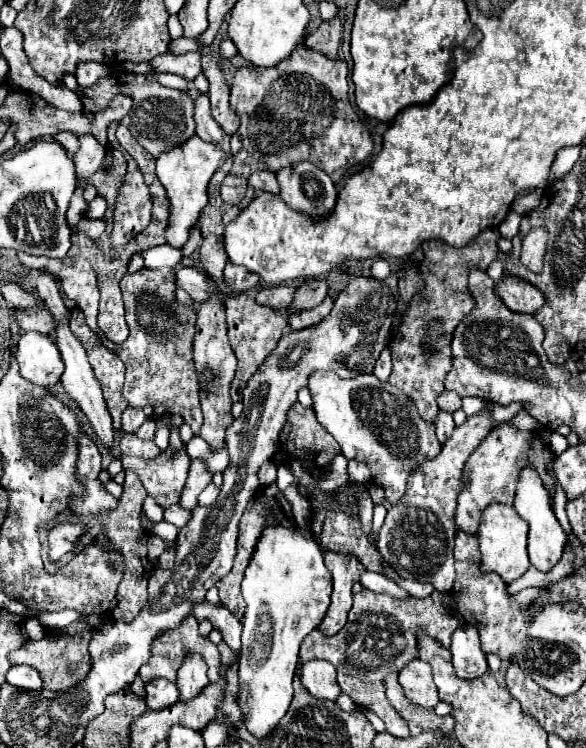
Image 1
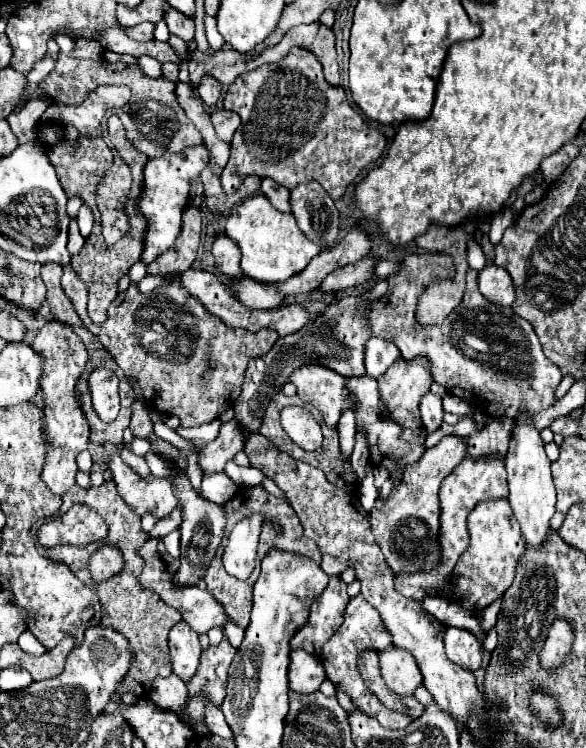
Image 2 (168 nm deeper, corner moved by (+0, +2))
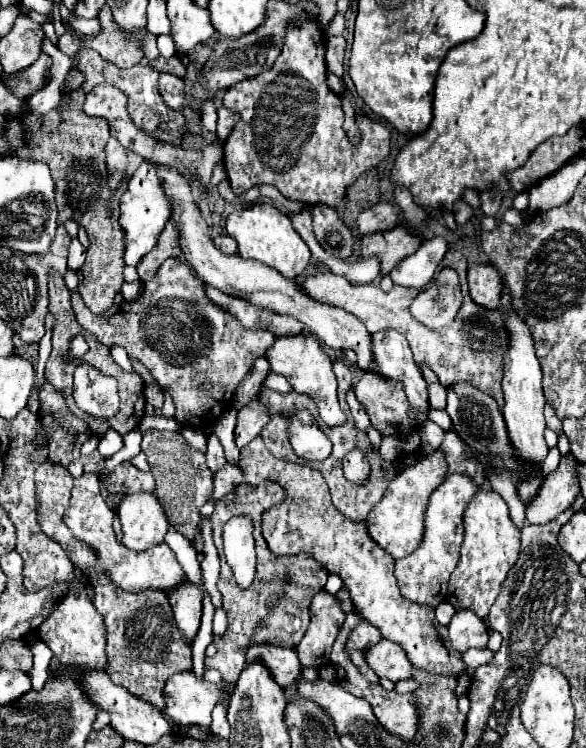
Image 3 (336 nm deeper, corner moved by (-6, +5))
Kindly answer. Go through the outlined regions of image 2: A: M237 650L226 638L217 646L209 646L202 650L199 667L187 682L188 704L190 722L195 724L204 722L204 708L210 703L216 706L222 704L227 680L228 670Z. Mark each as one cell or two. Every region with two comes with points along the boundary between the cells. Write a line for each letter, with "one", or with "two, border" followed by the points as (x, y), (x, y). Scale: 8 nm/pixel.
A: one

